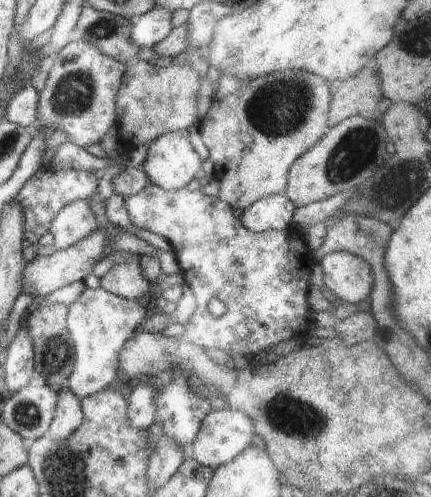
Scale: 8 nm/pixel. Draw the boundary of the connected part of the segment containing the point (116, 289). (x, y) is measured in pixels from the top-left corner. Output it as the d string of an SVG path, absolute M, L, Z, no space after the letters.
M129 254L125 262L116 264L101 279L101 288L109 294L138 302L151 284L140 267L140 255Z

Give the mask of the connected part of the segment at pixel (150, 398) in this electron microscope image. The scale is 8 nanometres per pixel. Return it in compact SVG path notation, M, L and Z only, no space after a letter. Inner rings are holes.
M140 384L132 390L130 402L128 402L127 418L135 430L148 429L152 422L155 423L154 416L157 414L157 406L154 406L154 388L148 384Z

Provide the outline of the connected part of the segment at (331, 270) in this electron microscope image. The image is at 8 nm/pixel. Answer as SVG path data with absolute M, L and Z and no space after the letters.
M347 251L330 252L319 262L324 271L324 286L345 303L369 299L373 288L371 267Z

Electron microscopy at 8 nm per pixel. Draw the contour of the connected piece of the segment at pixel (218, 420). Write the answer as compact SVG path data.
M221 406L205 417L198 435L190 444L189 455L199 464L210 466L214 472L216 468L234 460L244 448L248 448L248 444L252 442L252 436L254 436L254 428L250 418L244 412Z

